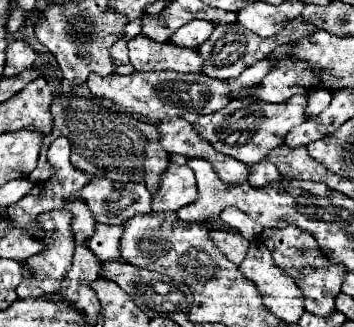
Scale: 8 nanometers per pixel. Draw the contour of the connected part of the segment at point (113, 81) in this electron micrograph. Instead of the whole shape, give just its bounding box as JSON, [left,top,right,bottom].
[87,60,273,124]

